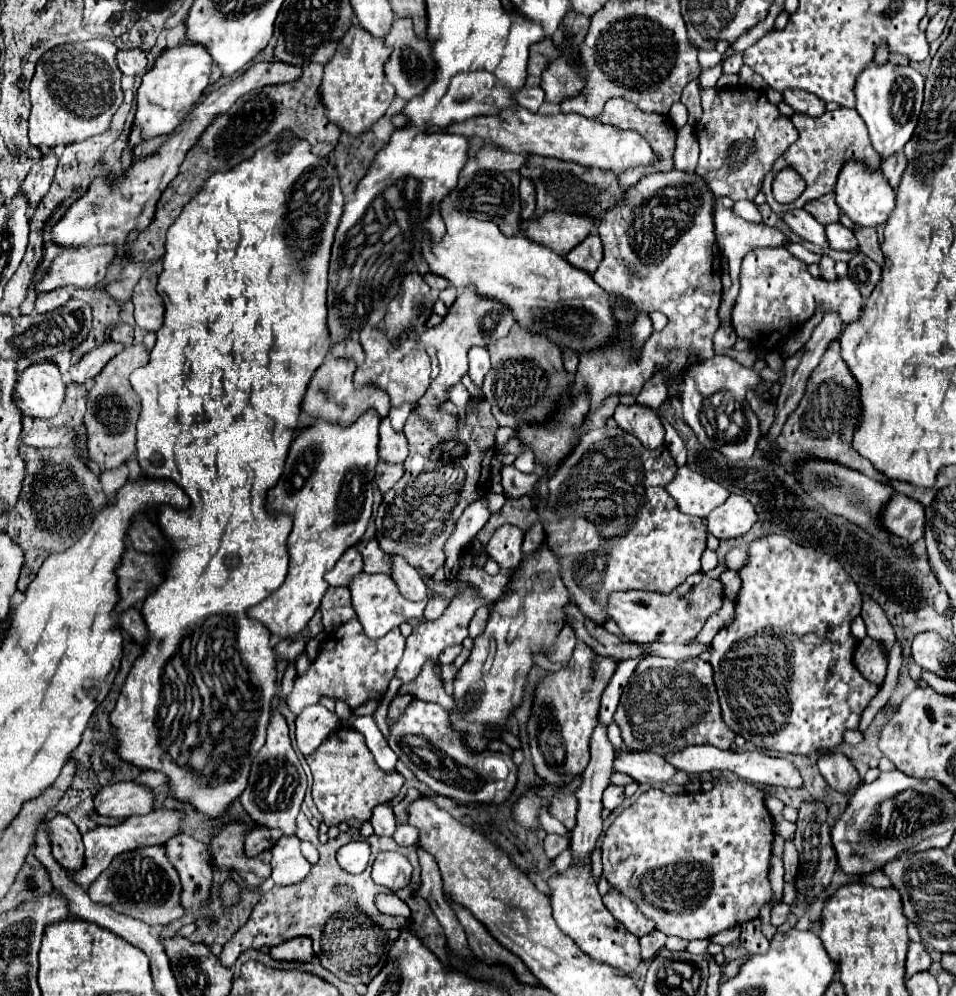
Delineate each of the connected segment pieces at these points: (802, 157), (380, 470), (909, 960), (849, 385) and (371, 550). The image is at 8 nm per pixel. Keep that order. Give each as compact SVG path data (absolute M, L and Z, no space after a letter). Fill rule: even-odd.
M838 107L836 111L826 111L822 117L808 117L804 113L794 113L790 117L790 121L794 123L794 127L798 129L798 141L780 155L780 159L774 163L772 171L766 173L764 177L764 185L762 185L762 191L766 195L766 203L772 207L772 211L782 217L784 213L788 211L794 211L794 209L802 209L808 201L812 199L818 199L830 191L834 191L836 187L836 179L838 179L838 173L842 171L842 165L844 161L860 161L864 163L870 171L874 169L880 169L880 163L882 163L882 157L872 149L870 141L868 141L868 133L864 129L864 121L860 121L860 115L856 113L856 109L846 109L846 107ZM784 167L792 167L794 171L800 173L800 177L806 181L806 189L804 193L788 203L788 205L782 205L778 201L774 201L772 197L772 191L770 191L770 185L772 185L772 179L774 175L784 169Z
M378 463L376 465L376 477L374 477L374 481L376 481L380 493L384 495L388 489L392 489L398 483L398 479L402 475L404 475L402 465L384 465L384 463Z
M910 943L908 957L906 957L906 979L910 979L914 973L926 971L930 967L930 955L920 943Z
M834 339L828 345L828 349L824 351L818 367L812 371L812 375L808 379L808 389L806 389L798 409L794 413L790 413L790 417L784 425L784 431L782 431L780 443L778 443L778 447L782 451L778 463L782 467L786 467L788 473L792 473L796 459L816 455L818 459L832 459L832 461L844 463L852 469L862 471L870 479L886 483L888 477L884 477L884 473L872 469L870 461L860 457L852 445L852 437L856 433L856 423L860 421L862 405L860 405L860 385L858 385L856 377L850 373L848 365L844 365L844 363L846 361L840 355L840 343L838 343L838 339Z
M376 539L362 541L358 545L364 557L364 573L386 573L392 575L392 557L378 545Z

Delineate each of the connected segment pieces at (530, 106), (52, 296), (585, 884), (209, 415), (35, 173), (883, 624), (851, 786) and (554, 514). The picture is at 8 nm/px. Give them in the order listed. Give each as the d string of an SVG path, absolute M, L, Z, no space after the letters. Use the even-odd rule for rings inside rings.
M524 87L520 93L516 93L516 101L520 107L536 113L540 109L540 105L544 103L544 91L540 87L536 87L536 89Z
M58 287L58 289L54 289L54 291L48 291L48 293L38 295L38 299L36 299L36 311L38 311L38 313L54 311L54 309L66 305L68 301L70 301L70 293L68 293L64 287Z
M578 863L574 867L568 867L566 873L556 875L548 881L550 885L550 899L554 909L554 921L556 925L574 939L574 943L588 953L592 959L606 963L610 967L616 967L624 973L632 973L642 963L640 955L640 939L630 933L616 917L606 909L602 903L602 897L596 889L596 881L592 877L592 869L584 863Z
M290 129L282 131L278 141L268 143L258 149L250 159L238 163L228 171L212 173L196 197L184 207L182 215L176 219L166 239L166 255L164 271L158 277L158 295L164 299L166 315L164 325L156 331L156 345L150 351L148 365L136 369L130 377L130 383L136 395L142 399L142 411L138 419L138 461L142 473L148 477L170 479L190 497L190 509L160 509L160 527L164 535L172 541L172 573L168 573L168 581L164 581L164 589L156 589L152 597L142 605L142 615L148 627L148 645L144 655L136 659L126 683L120 691L116 707L110 715L110 723L116 731L118 739L118 755L120 759L138 765L142 769L164 771L170 777L170 795L178 801L192 803L200 813L208 817L218 817L246 787L252 759L258 755L260 747L266 739L266 725L270 721L270 701L276 691L276 655L270 647L270 633L260 621L246 617L246 609L264 601L272 591L276 591L288 573L288 553L286 539L292 529L292 519L288 515L268 515L264 511L266 491L276 485L288 447L294 439L294 431L300 417L300 397L304 397L304 385L308 385L308 377L320 367L330 345L326 331L326 275L330 261L330 247L334 241L336 225L340 221L340 213L344 207L344 195L340 191L340 179L336 167L328 161L328 157L318 157L310 151L308 141L296 137Z
M48 153L44 155L44 159L40 163L36 163L28 177L22 181L22 189L20 193L26 197L26 203L30 207L36 209L36 205L40 203L40 199L44 197L44 193L48 191L50 183L52 183L52 177L54 177L54 171L56 171L56 157L54 153Z
M864 597L860 615L862 615L864 623L866 623L868 635L874 637L874 639L884 641L886 651L890 651L890 647L894 643L894 631L892 631L892 625L890 625L886 613L880 609L880 605L876 601L872 601L870 597Z
M832 753L832 755L822 755L818 759L818 767L826 783L836 789L842 795L850 795L858 785L860 777L850 759L842 753Z
M594 429L580 437L572 453L548 473L542 473L548 485L548 497L532 497L534 511L538 513L546 543L558 557L560 577L574 597L576 605L584 615L596 623L606 619L606 601L614 591L642 589L670 593L688 575L700 571L700 557L706 549L706 527L700 517L686 515L678 509L674 497L666 491L666 485L674 479L678 465L666 445L652 451L644 449L642 443L624 429Z

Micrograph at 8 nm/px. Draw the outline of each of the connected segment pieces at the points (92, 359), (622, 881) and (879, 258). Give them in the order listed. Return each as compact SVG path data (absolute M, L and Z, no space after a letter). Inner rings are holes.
M106 341L104 345L92 349L88 355L84 355L84 359L80 359L80 363L72 365L70 367L70 379L76 381L76 383L86 383L90 379L94 379L102 369L104 365L116 357L120 351L124 349L122 343L116 343L116 341Z
M746 781L718 783L710 791L666 795L662 789L642 793L608 827L602 839L602 865L608 883L628 897L666 935L682 939L710 939L724 929L744 925L774 899L768 879L774 821L766 807L768 791Z
M856 227L856 239L860 245L860 251L866 253L874 263L878 263L880 267L884 267L884 253L880 249L878 237L876 237L876 229L860 229Z

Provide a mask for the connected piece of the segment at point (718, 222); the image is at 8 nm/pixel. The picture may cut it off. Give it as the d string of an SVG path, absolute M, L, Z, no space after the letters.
M716 197L714 199L714 211L712 211L712 217L714 217L714 233L716 233L716 241L718 241L718 247L722 249L722 253L728 257L730 261L730 279L732 279L732 285L729 289L724 290L722 294L721 304L718 310L718 317L721 324L728 322L731 319L732 309L739 293L739 274L740 274L740 261L746 253L750 253L752 249L758 249L758 247L780 247L784 245L788 239L782 235L782 231L774 229L774 227L766 227L762 223L748 223L740 217L736 217L730 209L726 209L722 205L722 201Z

